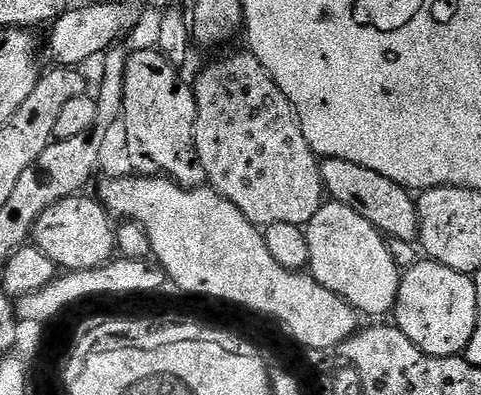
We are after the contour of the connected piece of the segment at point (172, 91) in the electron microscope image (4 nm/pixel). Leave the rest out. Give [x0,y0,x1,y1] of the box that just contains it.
[123,48,206,190]

